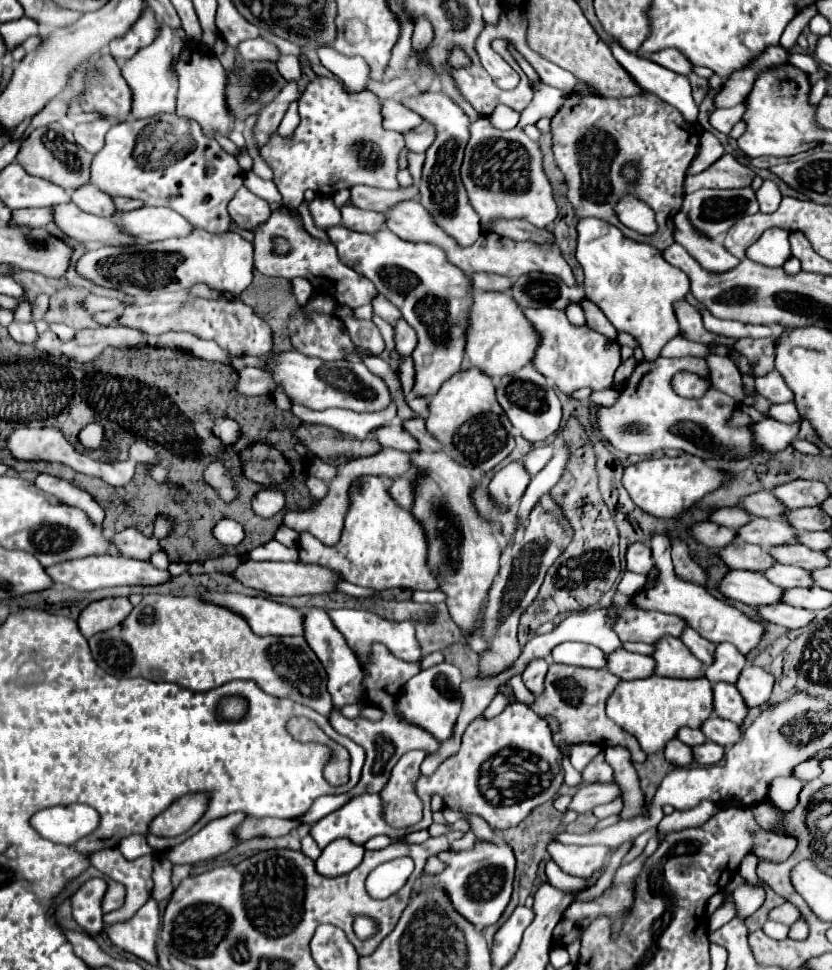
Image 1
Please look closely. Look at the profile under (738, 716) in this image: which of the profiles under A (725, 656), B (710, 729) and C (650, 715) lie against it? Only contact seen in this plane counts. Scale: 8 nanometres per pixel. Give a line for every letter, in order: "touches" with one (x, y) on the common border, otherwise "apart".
A: touches (725, 682)
B: touches (727, 719)
C: touches (713, 698)

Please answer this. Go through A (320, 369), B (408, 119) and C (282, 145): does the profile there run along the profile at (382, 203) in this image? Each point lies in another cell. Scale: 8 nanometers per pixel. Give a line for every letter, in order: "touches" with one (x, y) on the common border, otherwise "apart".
A: apart
B: apart
C: touches (375, 186)

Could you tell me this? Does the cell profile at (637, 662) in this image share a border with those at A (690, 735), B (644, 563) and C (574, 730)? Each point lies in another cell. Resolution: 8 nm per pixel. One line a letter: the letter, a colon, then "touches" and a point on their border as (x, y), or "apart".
A: apart
B: apart
C: touches (613, 673)

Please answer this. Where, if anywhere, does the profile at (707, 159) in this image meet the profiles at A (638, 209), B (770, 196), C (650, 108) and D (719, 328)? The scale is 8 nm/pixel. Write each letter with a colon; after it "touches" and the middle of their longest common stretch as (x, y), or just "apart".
A: apart
B: apart
C: touches (696, 152)
D: apart

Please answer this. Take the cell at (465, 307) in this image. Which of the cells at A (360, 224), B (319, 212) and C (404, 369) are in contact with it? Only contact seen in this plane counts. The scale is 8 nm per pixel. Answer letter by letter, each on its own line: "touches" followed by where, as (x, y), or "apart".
A: touches (360, 232)
B: touches (333, 225)
C: touches (415, 371)

